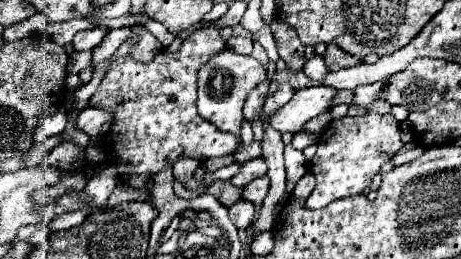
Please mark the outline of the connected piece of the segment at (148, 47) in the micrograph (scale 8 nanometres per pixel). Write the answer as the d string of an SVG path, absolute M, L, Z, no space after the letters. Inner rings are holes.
M140 28L140 42L136 42L136 50L130 50L128 54L134 56L138 62L148 62L156 54L162 52L162 44L156 36L152 36L146 28Z

